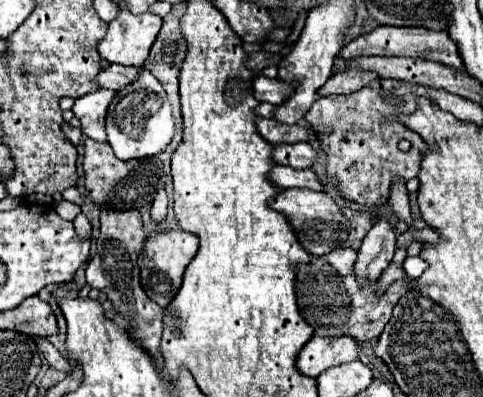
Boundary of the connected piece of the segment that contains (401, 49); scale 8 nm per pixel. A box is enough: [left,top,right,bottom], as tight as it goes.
[337,25,463,69]

